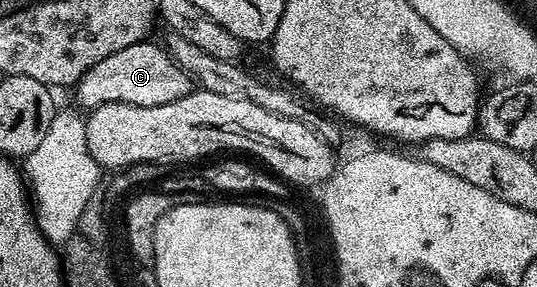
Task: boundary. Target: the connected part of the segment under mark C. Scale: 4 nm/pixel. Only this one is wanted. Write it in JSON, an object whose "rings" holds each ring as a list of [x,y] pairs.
{"rings":[[[144,41],[137,45],[129,45],[129,49],[121,49],[121,53],[113,53],[113,57],[105,57],[93,69],[89,69],[77,84],[80,108],[94,109],[101,103],[128,103],[129,105],[169,105],[193,90],[193,79],[178,66],[166,50],[164,52],[152,41]]]}

